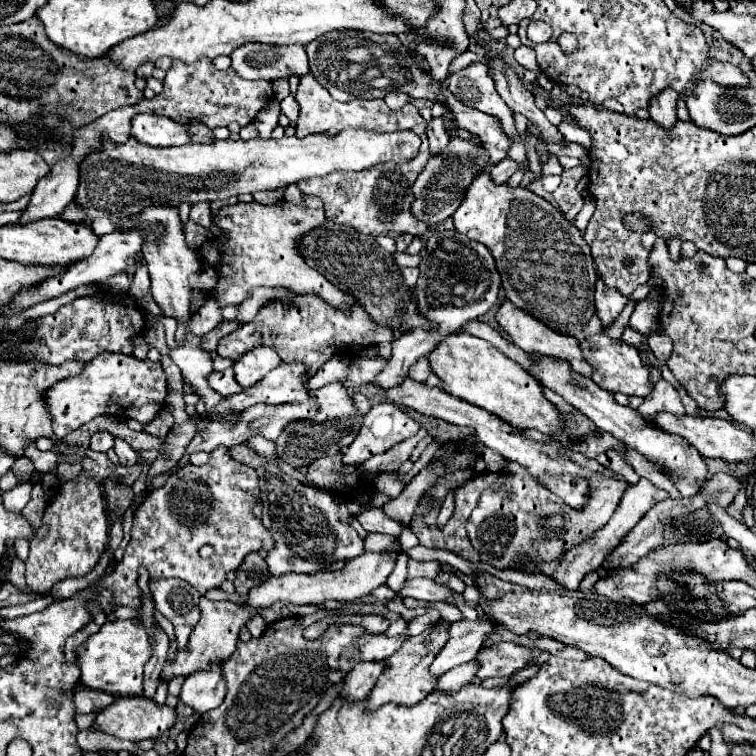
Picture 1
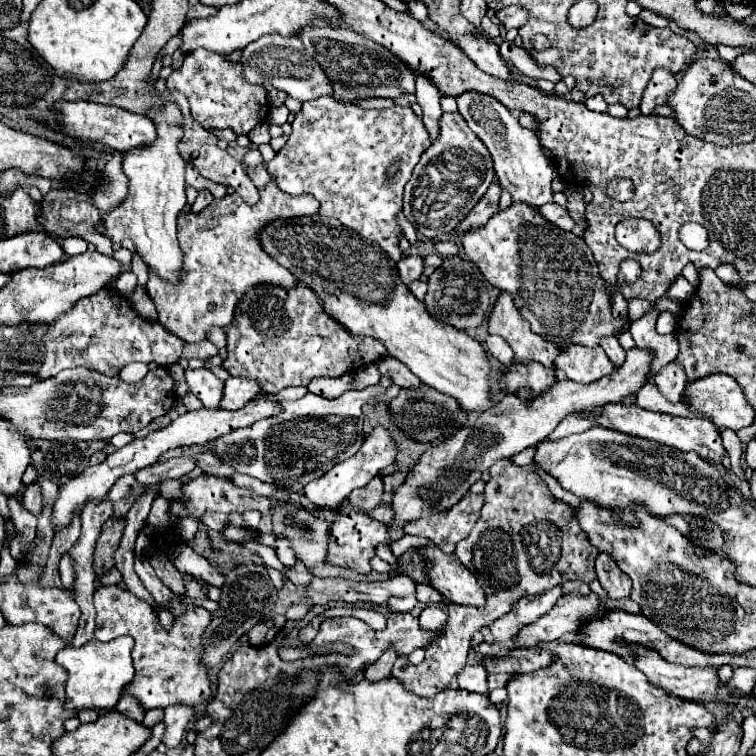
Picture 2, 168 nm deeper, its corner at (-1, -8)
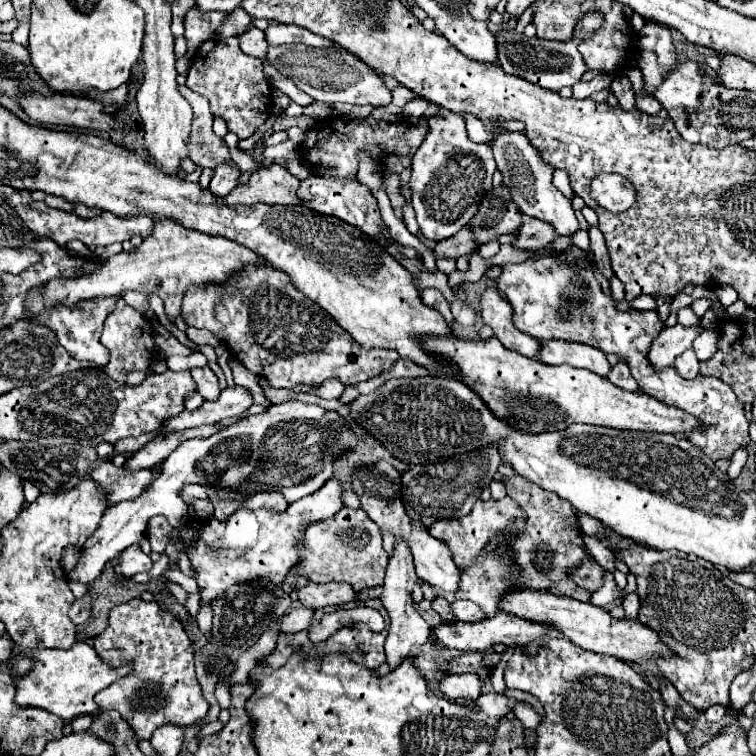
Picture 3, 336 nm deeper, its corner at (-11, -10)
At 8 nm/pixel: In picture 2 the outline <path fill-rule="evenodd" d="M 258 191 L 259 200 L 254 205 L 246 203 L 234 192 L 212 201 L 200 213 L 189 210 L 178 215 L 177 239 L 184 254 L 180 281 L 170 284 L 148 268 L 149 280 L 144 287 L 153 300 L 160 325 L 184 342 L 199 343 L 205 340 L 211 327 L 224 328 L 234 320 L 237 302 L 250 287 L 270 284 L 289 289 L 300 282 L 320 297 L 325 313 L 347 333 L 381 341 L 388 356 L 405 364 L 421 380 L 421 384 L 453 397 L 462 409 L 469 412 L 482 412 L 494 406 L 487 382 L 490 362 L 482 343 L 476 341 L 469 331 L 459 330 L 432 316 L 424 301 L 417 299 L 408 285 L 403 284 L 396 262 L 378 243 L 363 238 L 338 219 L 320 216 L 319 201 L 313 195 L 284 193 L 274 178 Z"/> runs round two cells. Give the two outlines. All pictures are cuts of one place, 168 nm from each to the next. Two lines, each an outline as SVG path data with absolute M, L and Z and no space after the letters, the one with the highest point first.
M274 178L267 182L263 188L258 188L259 200L257 204L251 205L242 200L237 192L227 194L223 199L212 201L200 213L188 211L181 213L177 217L177 239L181 252L184 254L184 263L180 271L180 281L170 284L167 280L162 280L157 273L149 269L149 280L144 289L158 314L158 323L169 330L170 333L183 339L184 342L199 343L205 340L207 331L211 327L221 327L229 325L234 320L237 302L240 302L246 290L259 284L278 285L284 289L293 288L298 280L292 275L289 269L279 265L272 259L268 252L264 251L259 244L260 232L263 228L274 220L288 220L288 218L298 216L313 216L319 211L319 201L310 194L289 195L278 188Z
M318 212L313 216L271 221L260 232L258 239L261 248L272 259L289 269L298 282L320 297L325 313L345 328L347 333L381 341L388 356L405 364L421 380L421 384L453 397L462 409L482 412L494 406L487 382L490 362L482 343L476 341L469 331L459 330L432 316L424 301L417 299L409 291L408 285L403 284L396 262L389 258L389 254L378 243L363 238L342 225L338 219L322 217Z

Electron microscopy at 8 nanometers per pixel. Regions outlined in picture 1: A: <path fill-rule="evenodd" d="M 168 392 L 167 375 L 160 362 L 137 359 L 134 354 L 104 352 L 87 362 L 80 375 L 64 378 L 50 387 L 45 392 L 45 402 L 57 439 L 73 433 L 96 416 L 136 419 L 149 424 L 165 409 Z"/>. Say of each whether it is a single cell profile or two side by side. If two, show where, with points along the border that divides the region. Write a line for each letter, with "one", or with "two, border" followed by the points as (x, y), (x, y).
A: one

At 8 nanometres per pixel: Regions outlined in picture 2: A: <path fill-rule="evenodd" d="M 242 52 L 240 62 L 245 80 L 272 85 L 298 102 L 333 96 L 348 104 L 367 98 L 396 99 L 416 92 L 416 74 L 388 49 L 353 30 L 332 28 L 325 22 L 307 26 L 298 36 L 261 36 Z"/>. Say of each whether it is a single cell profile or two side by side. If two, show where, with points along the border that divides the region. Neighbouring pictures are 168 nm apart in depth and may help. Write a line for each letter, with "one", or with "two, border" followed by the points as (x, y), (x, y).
A: two, border (299, 35), (304, 50), (323, 69), (333, 87), (333, 95)

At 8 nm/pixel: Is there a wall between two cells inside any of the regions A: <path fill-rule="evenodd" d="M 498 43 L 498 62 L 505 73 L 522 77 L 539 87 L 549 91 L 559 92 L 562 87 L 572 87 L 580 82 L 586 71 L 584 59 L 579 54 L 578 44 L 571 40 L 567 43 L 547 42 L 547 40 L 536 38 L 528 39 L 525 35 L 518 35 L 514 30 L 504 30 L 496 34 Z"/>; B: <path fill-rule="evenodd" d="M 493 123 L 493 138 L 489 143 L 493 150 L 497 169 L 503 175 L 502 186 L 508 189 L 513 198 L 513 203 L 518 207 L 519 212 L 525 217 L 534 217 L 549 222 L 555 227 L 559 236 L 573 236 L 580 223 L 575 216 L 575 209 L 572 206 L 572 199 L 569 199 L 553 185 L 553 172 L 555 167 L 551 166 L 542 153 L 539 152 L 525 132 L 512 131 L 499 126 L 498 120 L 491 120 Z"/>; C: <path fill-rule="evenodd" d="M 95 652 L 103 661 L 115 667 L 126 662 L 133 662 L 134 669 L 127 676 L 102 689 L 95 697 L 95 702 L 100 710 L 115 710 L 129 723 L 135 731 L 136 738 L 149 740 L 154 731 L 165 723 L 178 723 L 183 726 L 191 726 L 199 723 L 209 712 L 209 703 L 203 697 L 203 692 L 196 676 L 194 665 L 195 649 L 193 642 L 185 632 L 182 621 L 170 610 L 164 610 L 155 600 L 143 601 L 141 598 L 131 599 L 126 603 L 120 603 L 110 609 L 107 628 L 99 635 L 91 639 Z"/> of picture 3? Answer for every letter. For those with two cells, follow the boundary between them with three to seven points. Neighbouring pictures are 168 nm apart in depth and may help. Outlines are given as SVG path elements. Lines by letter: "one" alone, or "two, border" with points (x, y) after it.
A: one
B: one
C: one

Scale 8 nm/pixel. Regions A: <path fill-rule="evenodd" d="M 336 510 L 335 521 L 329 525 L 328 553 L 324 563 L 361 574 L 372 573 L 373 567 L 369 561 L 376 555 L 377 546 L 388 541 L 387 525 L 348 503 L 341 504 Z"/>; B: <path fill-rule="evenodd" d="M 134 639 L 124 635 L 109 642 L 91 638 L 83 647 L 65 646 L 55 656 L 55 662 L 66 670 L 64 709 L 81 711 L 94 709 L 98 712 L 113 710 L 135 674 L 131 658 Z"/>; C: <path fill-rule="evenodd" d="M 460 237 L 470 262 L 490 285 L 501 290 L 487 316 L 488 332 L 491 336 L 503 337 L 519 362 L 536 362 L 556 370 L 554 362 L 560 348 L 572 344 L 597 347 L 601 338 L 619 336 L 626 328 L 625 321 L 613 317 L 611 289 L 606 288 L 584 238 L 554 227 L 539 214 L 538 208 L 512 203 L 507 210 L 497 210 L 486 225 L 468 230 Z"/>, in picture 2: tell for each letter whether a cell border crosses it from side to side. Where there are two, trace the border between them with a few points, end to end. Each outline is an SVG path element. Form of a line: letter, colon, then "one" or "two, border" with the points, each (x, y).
A: one
B: one
C: two, border (501, 292), (505, 291), (512, 297), (514, 306), (534, 332), (553, 342), (559, 348)

